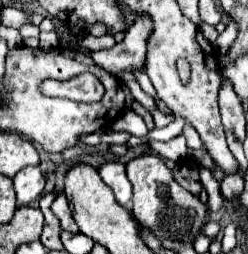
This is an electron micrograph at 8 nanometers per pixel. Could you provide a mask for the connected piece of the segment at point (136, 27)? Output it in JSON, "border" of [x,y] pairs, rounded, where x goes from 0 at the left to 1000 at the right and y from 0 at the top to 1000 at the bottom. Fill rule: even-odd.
{"border":[[[560,71],[512,118],[512,134],[488,165],[472,165],[456,189],[367,205],[367,228],[383,236],[391,260],[423,268],[448,291],[472,291],[488,276],[577,268],[585,173],[593,173],[601,126],[609,126],[609,87],[593,71]]]}

